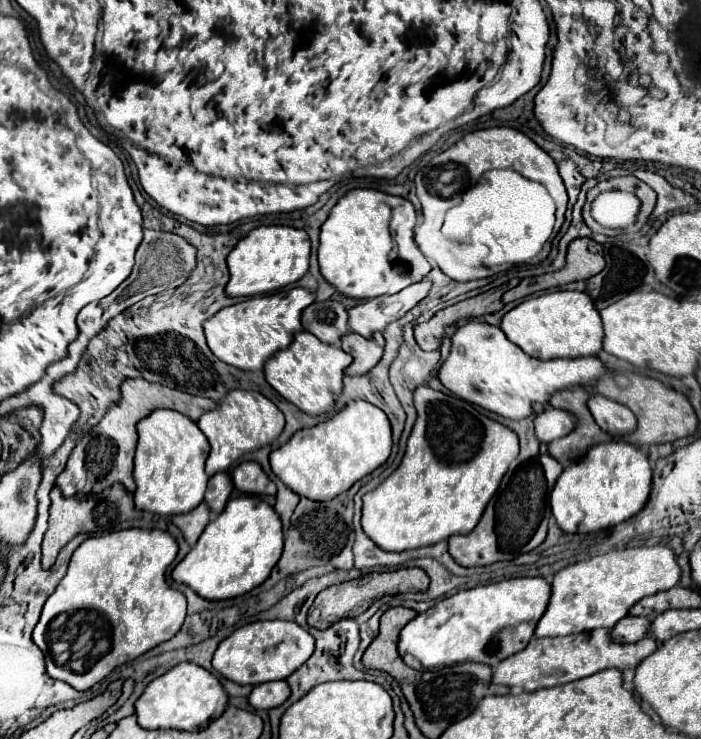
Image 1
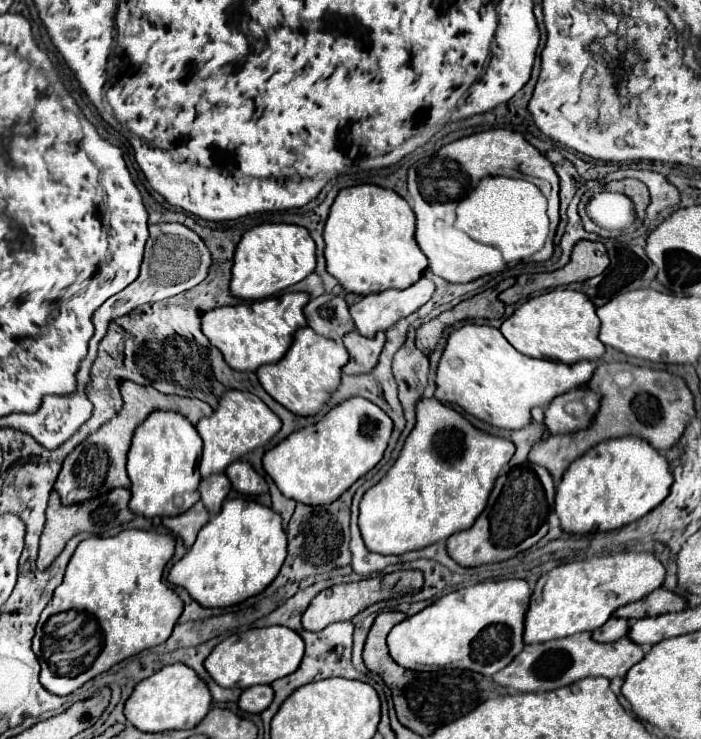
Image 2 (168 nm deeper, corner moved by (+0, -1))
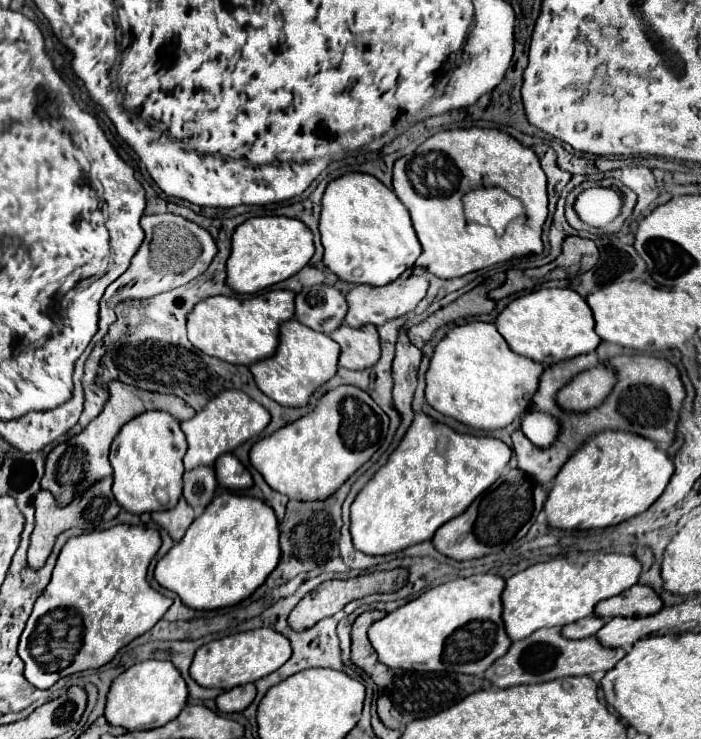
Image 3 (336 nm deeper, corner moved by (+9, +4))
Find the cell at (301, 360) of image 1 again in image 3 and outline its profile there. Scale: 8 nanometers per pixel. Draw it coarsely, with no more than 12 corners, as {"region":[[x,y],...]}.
{"region":[[296,319],[252,363],[258,389],[302,407],[338,369],[340,345]]}

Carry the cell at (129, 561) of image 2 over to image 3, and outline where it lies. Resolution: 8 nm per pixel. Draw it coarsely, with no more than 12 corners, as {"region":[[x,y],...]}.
{"region":[[116,525],[66,541],[18,655],[50,689],[102,667],[172,599],[162,539]]}

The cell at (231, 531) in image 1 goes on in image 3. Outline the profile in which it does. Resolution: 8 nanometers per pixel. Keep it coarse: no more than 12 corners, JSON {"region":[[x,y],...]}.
{"region":[[222,493],[158,561],[190,609],[250,597],[280,559],[264,501]]}

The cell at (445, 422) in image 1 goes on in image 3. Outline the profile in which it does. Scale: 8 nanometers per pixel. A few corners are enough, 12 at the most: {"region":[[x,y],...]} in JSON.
{"region":[[416,413],[352,503],[356,549],[432,539],[510,461]]}

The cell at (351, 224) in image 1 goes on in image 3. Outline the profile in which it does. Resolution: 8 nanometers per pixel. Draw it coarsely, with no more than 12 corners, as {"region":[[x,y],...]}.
{"region":[[366,173],[326,187],[324,265],[388,285],[422,253],[408,209]]}

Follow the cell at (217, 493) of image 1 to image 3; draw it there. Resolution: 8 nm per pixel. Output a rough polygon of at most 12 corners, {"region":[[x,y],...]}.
{"region":[[212,467],[184,473],[184,499],[200,515],[216,493]]}

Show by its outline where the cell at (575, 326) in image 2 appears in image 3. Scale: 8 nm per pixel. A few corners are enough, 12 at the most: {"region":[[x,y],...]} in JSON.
{"region":[[538,289],[496,327],[514,353],[544,365],[600,345],[586,299]]}

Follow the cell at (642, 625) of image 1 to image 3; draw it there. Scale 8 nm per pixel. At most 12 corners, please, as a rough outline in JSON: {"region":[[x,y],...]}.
{"region":[[588,615],[562,627],[568,639],[586,639],[604,627],[604,619]]}

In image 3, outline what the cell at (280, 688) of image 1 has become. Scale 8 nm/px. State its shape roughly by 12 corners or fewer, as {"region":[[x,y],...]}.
{"region":[[254,685],[224,691],[216,705],[224,713],[242,713],[256,697]]}

